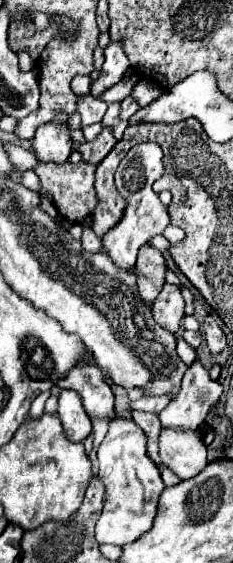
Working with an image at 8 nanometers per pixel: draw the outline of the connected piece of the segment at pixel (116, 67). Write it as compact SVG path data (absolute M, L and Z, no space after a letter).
M111 40L109 46L105 48L105 64L101 68L101 74L91 84L91 94L99 96L103 90L117 84L127 68L129 68L129 60L127 60L127 56L123 52L121 40Z

